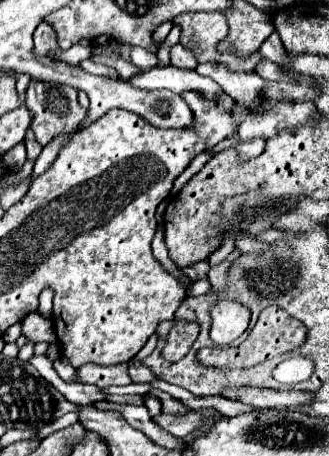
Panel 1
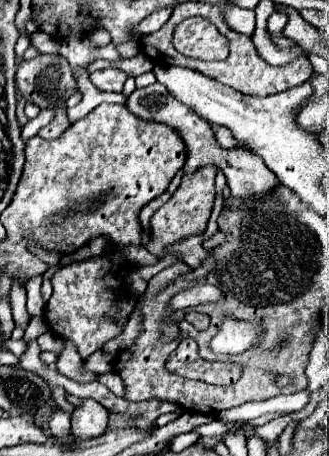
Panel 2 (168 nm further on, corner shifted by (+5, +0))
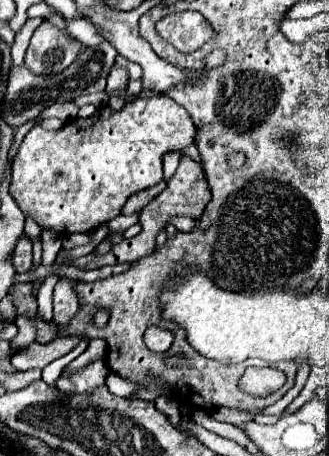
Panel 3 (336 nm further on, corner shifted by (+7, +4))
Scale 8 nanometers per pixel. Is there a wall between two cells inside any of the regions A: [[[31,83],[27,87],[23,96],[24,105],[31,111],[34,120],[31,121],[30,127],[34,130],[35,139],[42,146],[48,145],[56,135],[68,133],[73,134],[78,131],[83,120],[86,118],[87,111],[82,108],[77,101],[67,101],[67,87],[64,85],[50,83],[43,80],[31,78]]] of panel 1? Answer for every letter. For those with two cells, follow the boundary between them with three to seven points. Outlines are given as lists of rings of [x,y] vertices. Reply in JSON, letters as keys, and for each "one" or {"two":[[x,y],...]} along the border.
{"A":"one"}

